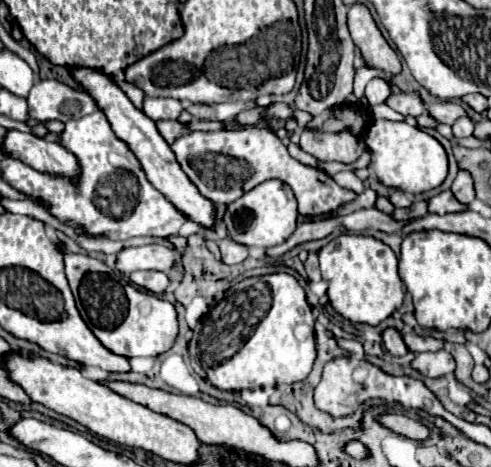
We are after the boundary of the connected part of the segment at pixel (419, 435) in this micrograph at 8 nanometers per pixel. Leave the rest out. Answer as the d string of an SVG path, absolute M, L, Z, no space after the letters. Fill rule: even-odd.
M384 414L382 422L384 422L384 426L388 426L394 432L398 432L398 434L402 434L406 438L412 438L412 440L420 440L422 442L430 434L428 426L424 426L424 424L408 418L404 414Z

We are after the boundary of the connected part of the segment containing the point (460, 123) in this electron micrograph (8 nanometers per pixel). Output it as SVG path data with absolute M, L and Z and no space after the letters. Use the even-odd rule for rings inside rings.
M466 116L458 118L458 120L452 124L452 134L454 134L456 138L472 136L472 132L474 132L474 124L472 124L472 120L470 120L470 118L466 118Z

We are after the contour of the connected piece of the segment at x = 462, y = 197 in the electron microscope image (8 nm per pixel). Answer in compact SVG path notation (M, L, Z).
M460 170L454 184L452 184L452 194L460 204L470 204L474 200L474 184L472 184L472 176L466 170Z

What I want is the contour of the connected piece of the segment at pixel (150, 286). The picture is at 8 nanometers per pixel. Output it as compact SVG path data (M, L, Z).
M144 270L144 272L132 272L130 282L134 282L140 288L146 288L154 294L162 294L168 286L168 276L164 272L154 272L154 270Z

